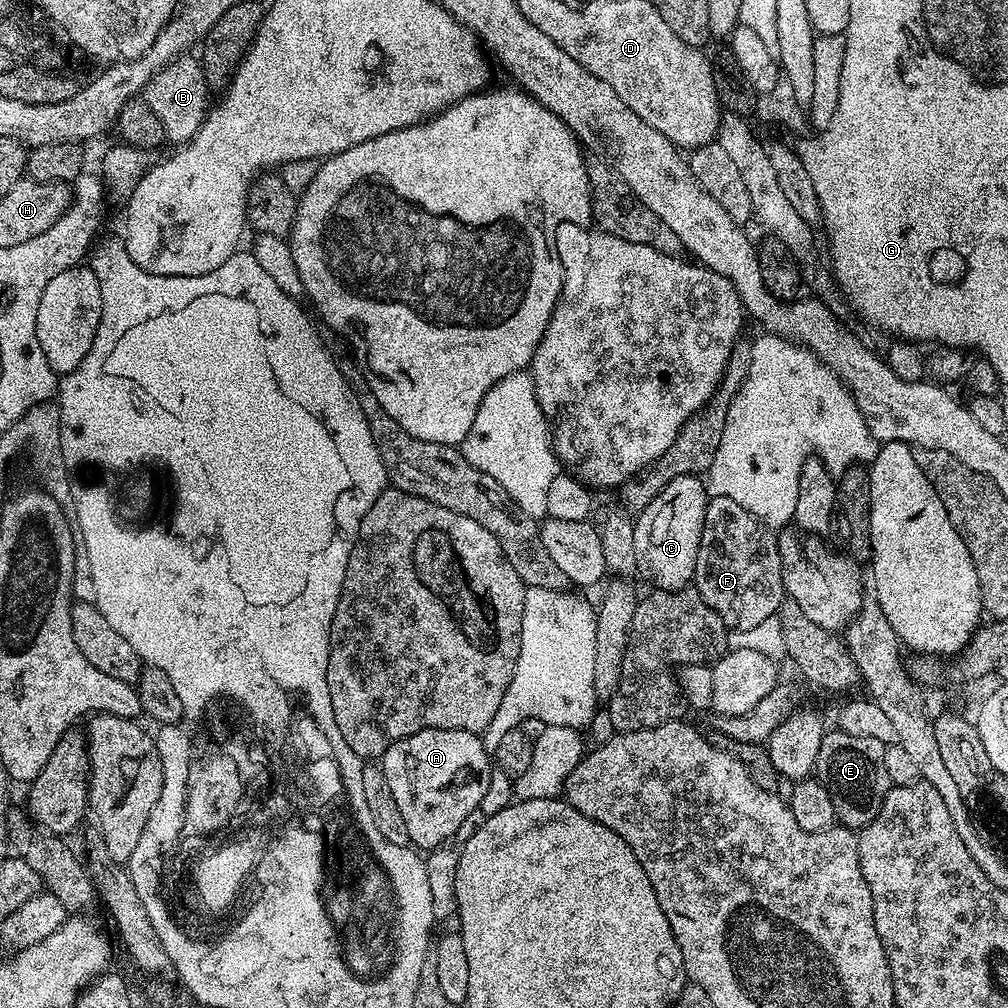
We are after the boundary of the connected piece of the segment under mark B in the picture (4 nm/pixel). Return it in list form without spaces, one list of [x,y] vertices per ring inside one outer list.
[[[192,54],[179,56],[170,62],[162,71],[155,72],[142,93],[142,99],[148,103],[150,110],[158,114],[158,122],[162,122],[164,139],[170,145],[183,146],[193,140],[202,126],[204,117],[210,107],[210,89],[204,79],[204,65]]]

